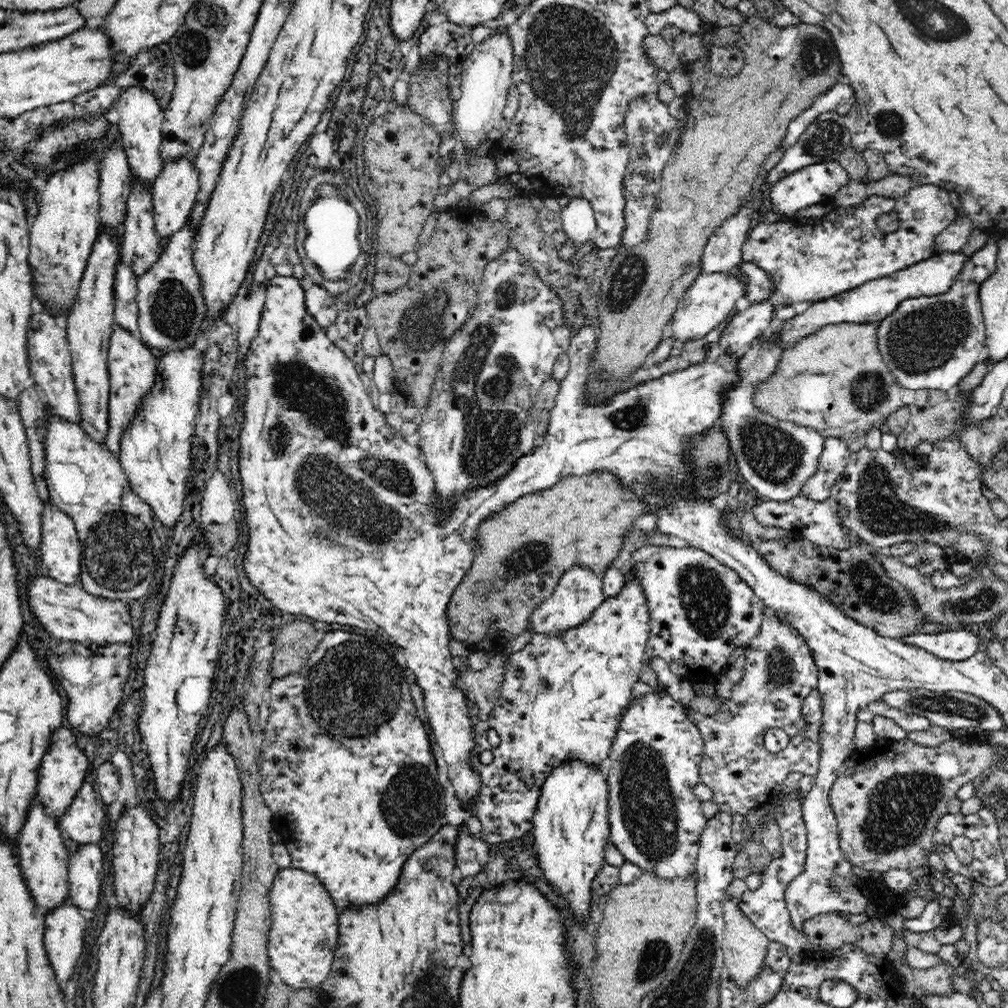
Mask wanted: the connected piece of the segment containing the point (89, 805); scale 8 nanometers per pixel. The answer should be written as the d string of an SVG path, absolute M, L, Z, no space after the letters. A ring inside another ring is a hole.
M84 784L78 798L62 819L61 830L79 847L99 846L104 834L107 812L96 802L98 793L93 784Z

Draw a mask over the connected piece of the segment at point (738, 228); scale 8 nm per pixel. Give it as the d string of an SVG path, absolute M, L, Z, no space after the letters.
M752 201L743 206L721 224L707 238L700 260L700 273L730 274L736 271L742 262L741 248L746 240L746 232L750 230Z

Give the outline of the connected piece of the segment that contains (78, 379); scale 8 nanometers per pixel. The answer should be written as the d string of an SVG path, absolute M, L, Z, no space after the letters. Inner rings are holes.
M100 230L100 236L94 243L92 254L85 266L78 302L64 324L71 354L74 389L76 389L78 423L92 442L105 447L108 446L108 436L110 436L109 400L111 393L107 354L115 323L112 284L114 284L116 250L119 248L120 246L116 245L112 237L104 235Z

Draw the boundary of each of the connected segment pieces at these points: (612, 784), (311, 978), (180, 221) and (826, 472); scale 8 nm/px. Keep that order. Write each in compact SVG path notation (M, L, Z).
M651 695L633 696L633 701L623 714L612 750L609 762L606 766L605 777L608 790L608 812L609 812L609 831L611 834L610 842L614 843L616 849L624 856L626 861L637 864L643 871L655 872L662 878L672 878L672 876L683 876L690 870L694 870L695 862L699 852L698 834L700 828L705 824L705 817L700 808L701 801L693 795L693 788L700 783L699 768L700 760L705 751L705 742L700 732L699 725L694 724L688 718L688 707L683 705L674 697L655 697Z
M290 867L280 868L275 878L270 892L272 930L268 936L268 956L272 968L278 972L276 980L297 991L320 989L334 960L338 936L336 906L316 875Z
M184 159L169 162L162 166L161 171L151 184L153 188L154 231L158 235L158 240L175 235L184 226L186 218L193 210L199 191L199 178L192 164L193 162Z
M836 438L826 441L818 472L803 486L803 496L816 502L830 499L830 488L844 472L851 451L849 444Z

